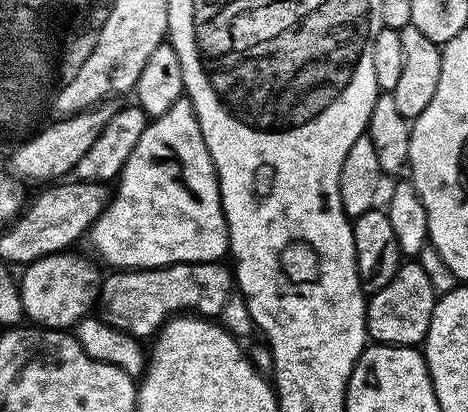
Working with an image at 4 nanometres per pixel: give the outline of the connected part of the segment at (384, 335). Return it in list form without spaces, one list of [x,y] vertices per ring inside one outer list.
[[[417,260],[403,261],[396,276],[392,276],[392,280],[388,280],[380,292],[369,295],[366,304],[366,333],[375,343],[383,346],[421,347],[432,324],[435,301],[432,280],[428,280],[422,265]]]

